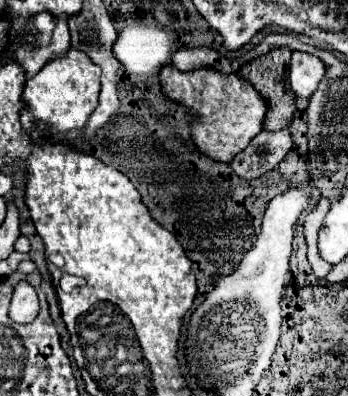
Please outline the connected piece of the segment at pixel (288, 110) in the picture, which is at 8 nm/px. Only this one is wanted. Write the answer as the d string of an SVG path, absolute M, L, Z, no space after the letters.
M281 48L281 50L275 50L275 52L269 52L265 56L259 56L255 60L251 60L249 64L245 64L237 74L245 80L249 80L255 90L267 100L267 116L265 116L265 122L263 122L263 130L267 132L277 132L279 128L285 128L291 124L293 120L293 112L295 112L295 94L287 88L287 78L285 78L285 72L287 72L287 64L289 64L289 58L291 58L291 50L287 48Z

